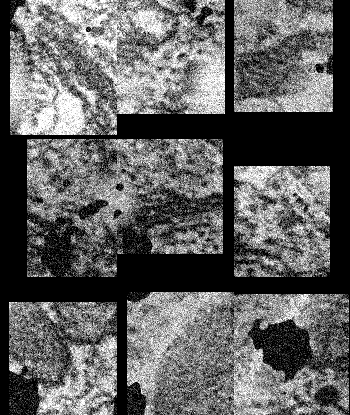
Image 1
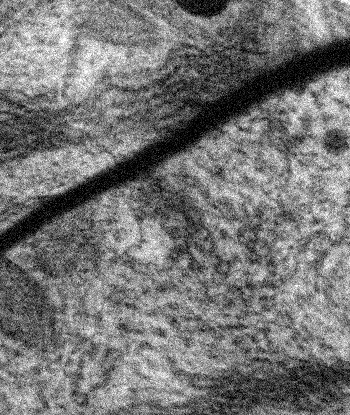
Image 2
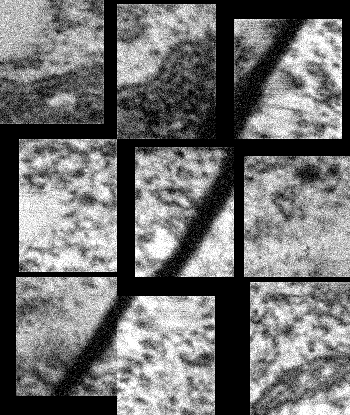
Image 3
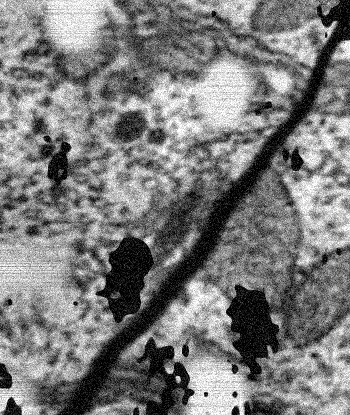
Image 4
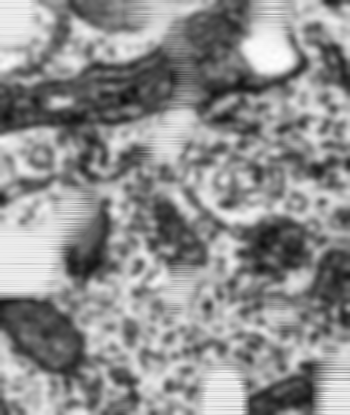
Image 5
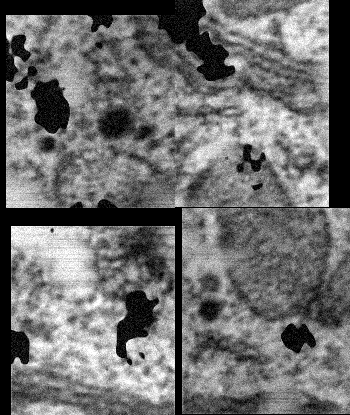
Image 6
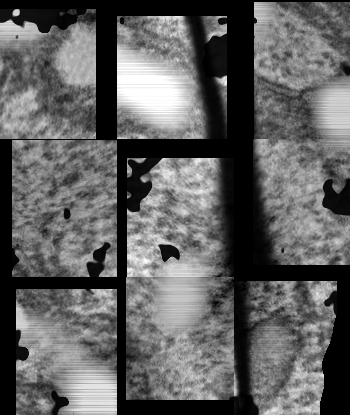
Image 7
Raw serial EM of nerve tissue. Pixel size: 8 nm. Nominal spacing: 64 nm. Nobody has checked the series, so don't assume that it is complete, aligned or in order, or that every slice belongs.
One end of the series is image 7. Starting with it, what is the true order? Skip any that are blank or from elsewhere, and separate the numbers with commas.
7, 3, 5, 2, 1, 4, 6

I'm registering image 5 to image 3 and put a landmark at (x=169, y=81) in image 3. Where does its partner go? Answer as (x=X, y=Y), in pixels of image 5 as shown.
(x=173, y=60)

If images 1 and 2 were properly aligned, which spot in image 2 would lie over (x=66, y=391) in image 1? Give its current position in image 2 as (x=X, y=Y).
(x=48, y=343)

